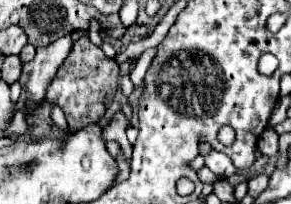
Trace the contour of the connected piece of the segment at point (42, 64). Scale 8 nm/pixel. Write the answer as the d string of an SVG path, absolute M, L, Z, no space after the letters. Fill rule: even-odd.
M72 33L52 41L46 47L38 47L36 57L30 63L22 65L20 83L30 93L28 101L38 101L38 103L44 101L46 87L48 87L50 79L54 79L58 67L62 65L62 61L70 53L70 49L72 49Z

